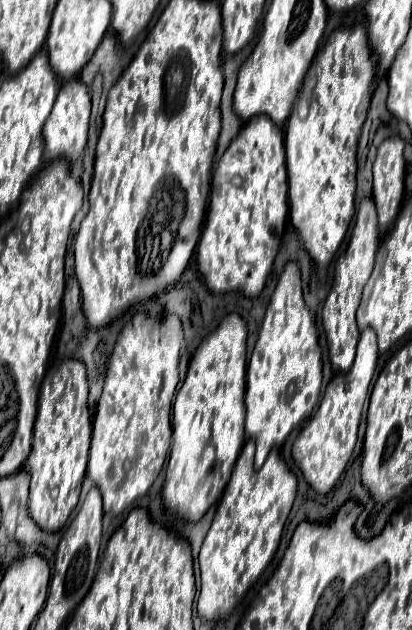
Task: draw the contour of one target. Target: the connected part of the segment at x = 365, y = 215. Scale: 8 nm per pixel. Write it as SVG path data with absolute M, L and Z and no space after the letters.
M363 199L359 205L359 211L357 211L357 221L355 221L355 227L351 233L351 241L347 245L345 255L341 257L341 265L337 265L337 269L335 269L333 289L323 305L323 327L325 327L325 335L327 335L329 359L331 359L333 371L347 373L347 369L351 369L351 365L353 365L355 349L357 349L357 341L359 341L355 311L359 307L363 287L373 271L377 247L379 247L379 229L377 229L375 203L371 199Z

